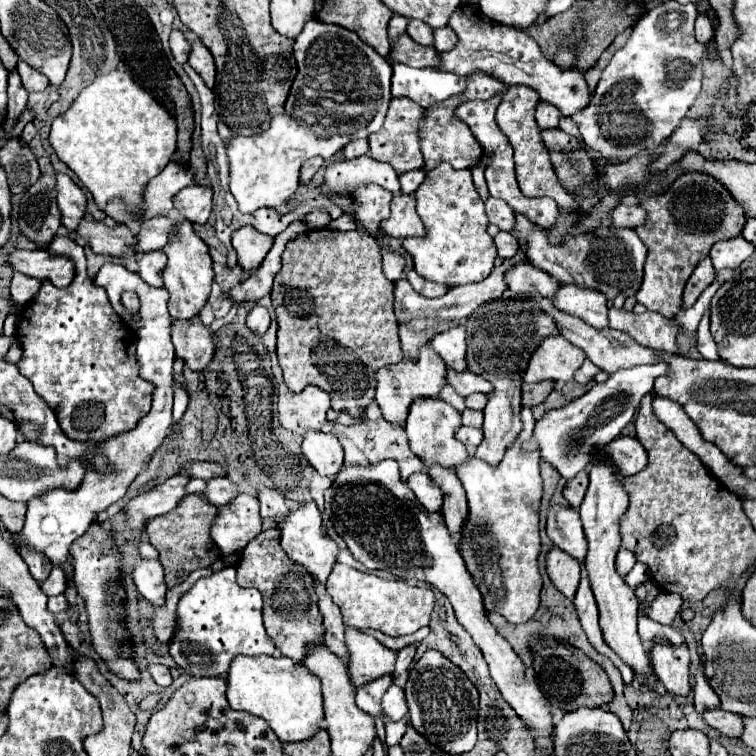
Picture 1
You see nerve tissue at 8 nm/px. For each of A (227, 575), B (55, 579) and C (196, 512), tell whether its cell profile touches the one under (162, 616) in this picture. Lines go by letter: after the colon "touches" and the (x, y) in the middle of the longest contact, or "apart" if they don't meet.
A: touches (178, 602)
B: apart
C: touches (188, 576)

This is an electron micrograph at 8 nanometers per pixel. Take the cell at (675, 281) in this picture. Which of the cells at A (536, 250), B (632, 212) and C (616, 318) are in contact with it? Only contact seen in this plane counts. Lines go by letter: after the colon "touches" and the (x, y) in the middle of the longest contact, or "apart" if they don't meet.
A: touches (645, 259)
B: touches (646, 215)
C: touches (660, 314)

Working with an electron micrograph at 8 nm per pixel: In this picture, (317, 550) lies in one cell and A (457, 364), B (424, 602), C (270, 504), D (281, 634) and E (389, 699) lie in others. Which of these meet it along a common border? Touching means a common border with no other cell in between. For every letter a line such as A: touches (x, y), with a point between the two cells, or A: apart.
A: apart
B: touches (330, 573)
C: touches (284, 520)
D: touches (290, 559)
E: apart

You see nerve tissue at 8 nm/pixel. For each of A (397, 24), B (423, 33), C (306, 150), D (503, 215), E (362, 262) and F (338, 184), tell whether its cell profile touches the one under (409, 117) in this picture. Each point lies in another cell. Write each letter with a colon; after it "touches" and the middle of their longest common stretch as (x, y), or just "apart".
A: apart
B: apart
C: touches (383, 121)
D: apart
E: apart
F: touches (384, 162)

